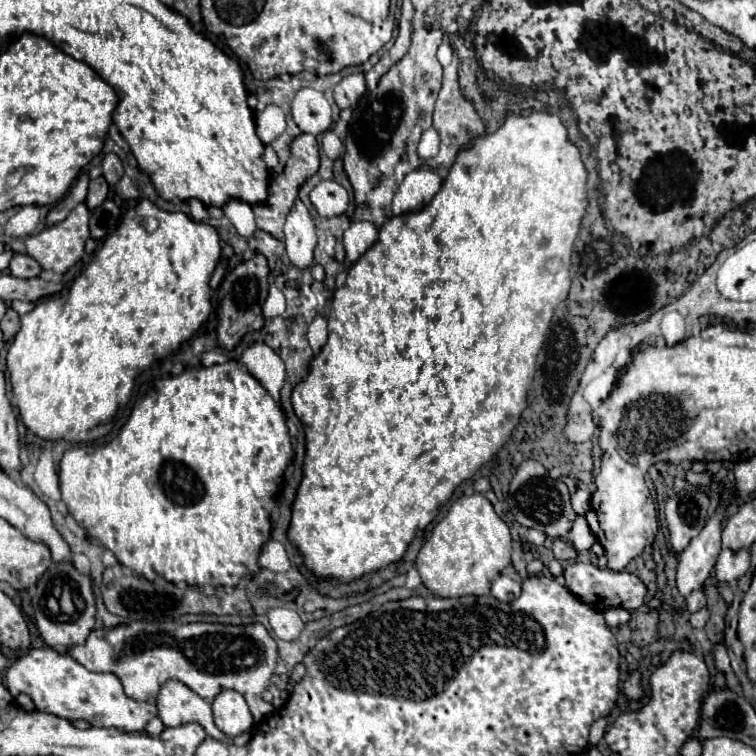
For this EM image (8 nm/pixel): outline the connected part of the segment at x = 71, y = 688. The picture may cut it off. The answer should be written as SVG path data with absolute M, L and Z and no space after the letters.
M46 646L32 648L18 656L6 671L6 685L14 697L20 693L30 695L38 711L54 713L72 721L84 719L92 727L116 727L130 733L144 731L146 723L158 713L156 705L130 699L116 675L92 673L70 655L60 655L58 651Z

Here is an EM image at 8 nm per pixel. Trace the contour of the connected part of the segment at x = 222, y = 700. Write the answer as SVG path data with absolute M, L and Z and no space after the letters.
M236 691L218 693L212 701L212 711L214 711L216 727L224 731L228 737L240 735L254 725L248 703Z

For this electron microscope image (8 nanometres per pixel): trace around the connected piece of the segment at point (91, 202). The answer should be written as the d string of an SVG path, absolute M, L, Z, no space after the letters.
M98 177L98 179L92 179L90 181L90 187L88 187L88 195L86 195L86 207L92 211L96 207L100 207L100 203L104 203L108 195L108 183L104 177Z

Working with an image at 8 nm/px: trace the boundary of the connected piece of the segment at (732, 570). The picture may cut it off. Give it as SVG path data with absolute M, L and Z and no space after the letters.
M722 549L718 561L716 561L716 577L718 581L728 581L734 583L738 581L750 567L750 551L732 551L732 549Z

